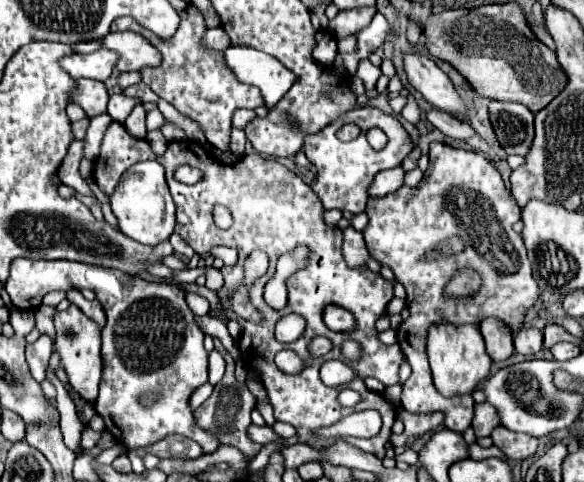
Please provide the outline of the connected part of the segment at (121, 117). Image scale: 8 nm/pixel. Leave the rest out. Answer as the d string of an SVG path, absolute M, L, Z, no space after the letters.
M112 95L110 97L110 103L108 103L108 115L118 121L118 123L124 123L126 117L130 115L130 111L134 109L134 105L140 105L142 101L140 99L134 99L134 97L126 97L126 95Z

